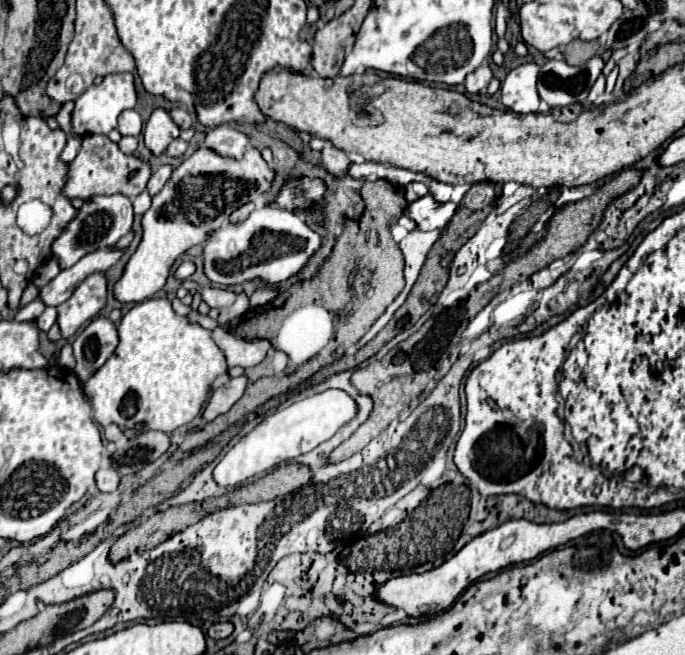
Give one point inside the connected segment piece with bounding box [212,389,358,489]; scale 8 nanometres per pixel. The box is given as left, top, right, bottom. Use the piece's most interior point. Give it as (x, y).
(297, 429)

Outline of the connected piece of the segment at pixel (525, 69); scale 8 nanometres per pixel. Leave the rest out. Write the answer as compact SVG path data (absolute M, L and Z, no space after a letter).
M526 63L512 69L502 83L502 103L514 113L536 113L540 97L536 91L540 65Z

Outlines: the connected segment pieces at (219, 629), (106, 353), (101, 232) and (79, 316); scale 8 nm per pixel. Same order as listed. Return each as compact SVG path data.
M222 621L222 623L214 623L210 629L208 629L208 637L212 639L226 639L230 637L234 625L230 621Z
M96 317L72 343L76 367L74 373L84 383L118 347L118 327L108 317Z
M100 195L90 197L84 201L84 205L78 209L76 217L68 223L68 229L56 237L52 243L52 257L56 257L60 269L72 267L76 261L80 261L84 255L114 245L122 235L126 235L132 227L132 203L124 195Z
M92 273L82 285L72 293L68 301L58 307L58 327L62 337L72 337L82 323L98 315L106 303L106 277L102 273Z

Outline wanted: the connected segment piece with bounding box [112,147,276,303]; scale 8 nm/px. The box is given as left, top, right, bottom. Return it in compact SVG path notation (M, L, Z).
M206 147L194 151L172 171L164 189L152 197L152 207L142 215L142 241L114 283L114 299L120 303L140 303L154 297L170 277L172 265L188 249L204 243L208 233L220 229L232 211L266 193L274 177L274 169L268 167L254 147L240 161L220 157Z

